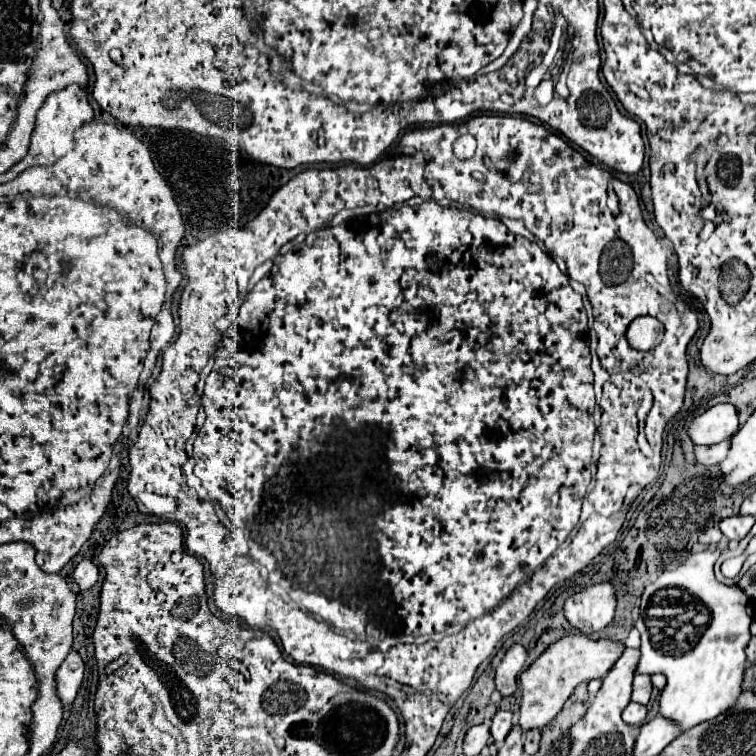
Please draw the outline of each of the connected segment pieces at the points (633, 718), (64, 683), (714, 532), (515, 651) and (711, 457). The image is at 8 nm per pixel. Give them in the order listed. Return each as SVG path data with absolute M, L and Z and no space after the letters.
M631 702L625 708L625 712L623 712L623 720L627 724L631 724L631 726L639 726L645 720L645 716L647 716L647 708L641 706L641 704L637 704L637 702Z
M71 650L57 670L57 692L65 706L75 700L83 680L83 672L85 672L85 664L81 656L75 650Z
M714 526L712 528L706 528L702 530L699 534L698 541L701 544L711 545L711 544L717 544L722 537L723 534L719 529L719 527Z
M515 644L505 652L495 672L495 684L503 696L513 696L517 692L517 678L525 668L525 660L527 660L527 650L521 644Z
M721 442L715 446L695 446L695 460L703 466L719 464L729 452L729 442Z

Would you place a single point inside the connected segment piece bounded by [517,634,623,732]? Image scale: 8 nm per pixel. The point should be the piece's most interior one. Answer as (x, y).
(548, 682)

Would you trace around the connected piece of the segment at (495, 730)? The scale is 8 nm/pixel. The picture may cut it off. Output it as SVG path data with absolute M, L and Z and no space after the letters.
M501 710L501 712L497 712L495 716L493 716L493 720L491 720L491 734L493 734L493 740L495 742L503 742L505 740L505 736L509 734L509 730L511 730L511 712L505 712L505 710Z

